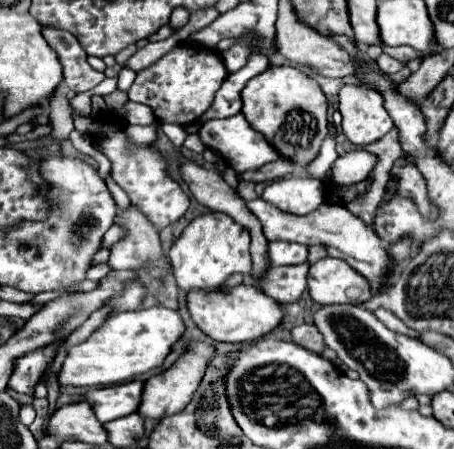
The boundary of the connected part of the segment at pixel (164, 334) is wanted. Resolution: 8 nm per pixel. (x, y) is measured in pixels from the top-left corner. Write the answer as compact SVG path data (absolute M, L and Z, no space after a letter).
M163 306L119 312L107 318L85 342L67 348L67 358L57 372L57 382L61 386L105 386L127 382L161 366L183 330L181 316Z

